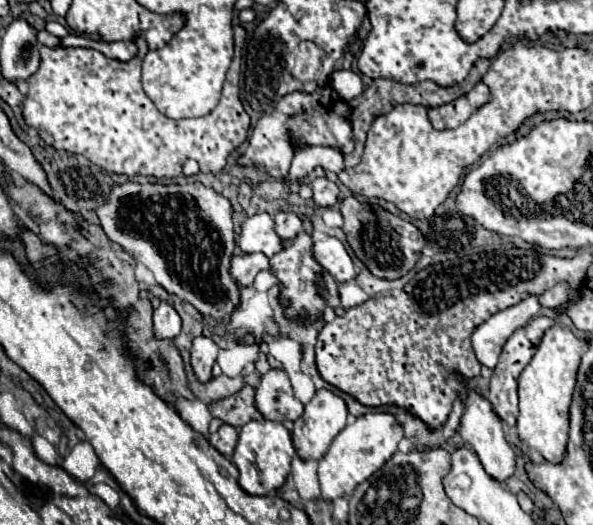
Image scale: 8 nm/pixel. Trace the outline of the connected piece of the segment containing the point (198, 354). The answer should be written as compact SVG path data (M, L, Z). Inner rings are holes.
M199 336L199 338L193 340L191 368L193 368L199 382L209 382L211 380L211 366L217 360L217 352L219 352L219 346L211 338Z

